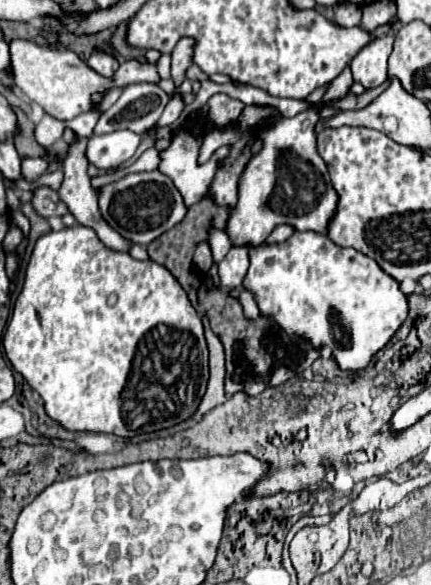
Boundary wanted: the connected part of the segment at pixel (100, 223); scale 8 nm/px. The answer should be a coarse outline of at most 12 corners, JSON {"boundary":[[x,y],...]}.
{"boundary":[[86,138],[68,148],[58,194],[78,224],[106,248],[130,252],[132,242],[102,218],[86,172]]}

